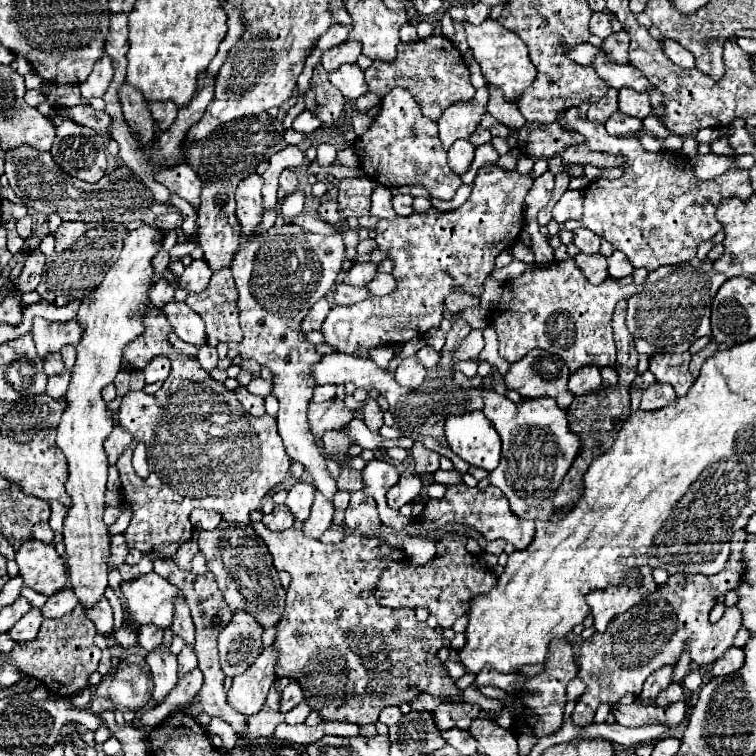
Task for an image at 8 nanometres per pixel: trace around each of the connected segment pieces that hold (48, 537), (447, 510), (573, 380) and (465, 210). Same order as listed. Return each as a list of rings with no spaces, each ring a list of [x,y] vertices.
[[[42,522],[42,524],[32,528],[32,538],[38,538],[40,542],[48,542],[50,544],[54,540],[54,532],[52,532],[48,522]]]
[[[466,484],[448,486],[444,496],[440,500],[428,500],[424,506],[424,512],[420,514],[420,522],[424,524],[426,536],[434,536],[436,530],[444,524],[462,524],[476,528],[486,540],[506,540],[516,546],[516,550],[524,550],[532,538],[534,538],[534,520],[520,520],[508,510],[508,500],[502,496],[502,492],[494,486],[488,486],[486,490],[468,488]]]
[[[584,366],[584,368],[578,368],[578,372],[574,372],[570,376],[570,382],[568,382],[568,388],[572,394],[576,396],[584,396],[592,390],[598,390],[602,384],[602,376],[600,376],[600,368],[598,366]]]
[[[484,164],[476,174],[470,198],[460,208],[447,212],[432,208],[424,214],[414,212],[412,216],[396,216],[390,220],[388,228],[382,234],[376,234],[376,242],[380,250],[386,250],[388,258],[394,262],[392,274],[398,280],[398,288],[382,298],[370,298],[350,306],[334,306],[322,326],[326,344],[334,346],[338,352],[368,358],[368,352],[376,346],[408,342],[410,338],[420,336],[430,328],[438,328],[444,316],[444,298],[452,292],[454,286],[464,286],[466,292],[480,296],[484,290],[484,280],[494,270],[494,258],[502,250],[510,248],[524,228],[524,198],[532,182],[532,174],[522,176],[516,170],[504,170],[498,164]]]

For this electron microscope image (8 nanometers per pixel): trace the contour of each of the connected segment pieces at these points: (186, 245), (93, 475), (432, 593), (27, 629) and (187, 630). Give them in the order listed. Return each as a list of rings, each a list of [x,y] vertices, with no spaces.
[[[187,240],[182,244],[175,245],[170,251],[170,259],[173,258],[172,260],[175,260],[178,259],[178,257],[182,259],[184,256],[190,255],[196,245],[196,242],[192,240]]]
[[[140,226],[138,230],[130,232],[124,240],[124,248],[118,260],[106,272],[102,284],[94,292],[90,292],[86,300],[82,300],[78,310],[78,322],[84,326],[84,336],[76,346],[78,360],[72,368],[72,382],[66,392],[68,408],[62,414],[56,444],[66,454],[70,470],[66,492],[72,498],[72,506],[68,508],[62,530],[68,556],[66,562],[72,590],[78,596],[80,604],[86,608],[92,608],[102,598],[108,586],[106,576],[110,536],[108,526],[102,522],[108,458],[102,444],[114,428],[114,418],[108,414],[108,406],[102,400],[100,392],[122,370],[122,348],[144,332],[142,320],[152,306],[148,296],[148,290],[154,286],[152,258],[162,248],[162,238],[162,232],[154,226]]]
[[[444,536],[436,542],[436,548],[438,556],[426,566],[414,566],[412,562],[392,562],[378,578],[376,600],[380,606],[390,608],[426,606],[442,628],[452,628],[452,624],[468,612],[470,600],[478,594],[490,592],[498,578],[478,560],[478,556],[472,556],[466,550],[466,538],[462,536]]]
[[[32,608],[22,620],[18,620],[18,624],[14,624],[14,628],[8,634],[14,642],[28,642],[36,638],[40,624],[42,624],[42,614],[38,608]]]
[[[176,600],[176,618],[174,618],[174,624],[170,630],[172,630],[172,636],[184,638],[184,642],[188,646],[194,644],[194,624],[190,618],[190,610],[186,608],[186,602],[182,602],[182,600]]]

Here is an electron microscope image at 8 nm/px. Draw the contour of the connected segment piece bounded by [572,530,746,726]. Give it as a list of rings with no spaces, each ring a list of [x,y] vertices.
[[[738,530],[734,536],[732,536],[732,554],[728,558],[728,564],[726,568],[720,572],[720,574],[714,574],[714,576],[704,576],[704,574],[674,574],[670,576],[670,580],[660,586],[654,594],[646,596],[640,604],[636,604],[634,608],[626,610],[624,614],[616,616],[608,630],[604,634],[596,632],[590,640],[586,640],[582,644],[582,652],[580,652],[580,672],[578,672],[578,678],[584,680],[586,684],[586,692],[578,698],[578,704],[574,708],[574,714],[572,714],[572,720],[574,724],[578,726],[586,726],[586,724],[592,724],[594,722],[594,712],[600,704],[616,704],[624,694],[634,694],[638,696],[638,692],[642,692],[642,686],[644,686],[644,680],[658,668],[666,666],[666,664],[676,664],[680,654],[682,654],[682,648],[684,644],[690,644],[690,656],[692,656],[692,662],[698,664],[698,666],[708,666],[712,664],[714,660],[718,660],[732,644],[734,644],[734,636],[740,628],[740,618],[732,618],[732,612],[726,612],[724,618],[718,622],[718,624],[710,624],[708,622],[708,614],[710,610],[716,606],[716,598],[718,596],[724,596],[726,592],[738,588],[738,580],[742,580],[742,548],[744,548],[744,540],[746,540],[746,532],[744,530]]]

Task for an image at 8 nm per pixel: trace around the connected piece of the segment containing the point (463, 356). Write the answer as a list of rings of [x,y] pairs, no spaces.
[[[472,330],[460,344],[458,348],[452,352],[454,360],[476,360],[478,354],[484,348],[484,338],[480,330]]]

